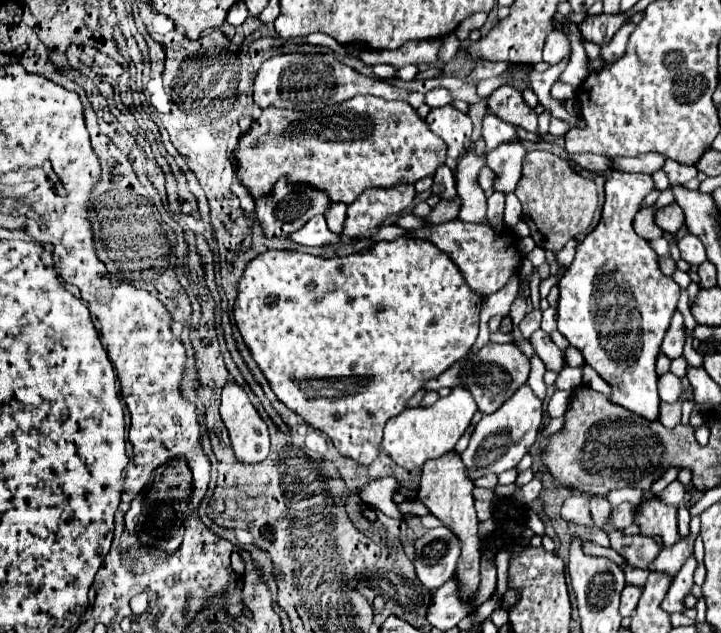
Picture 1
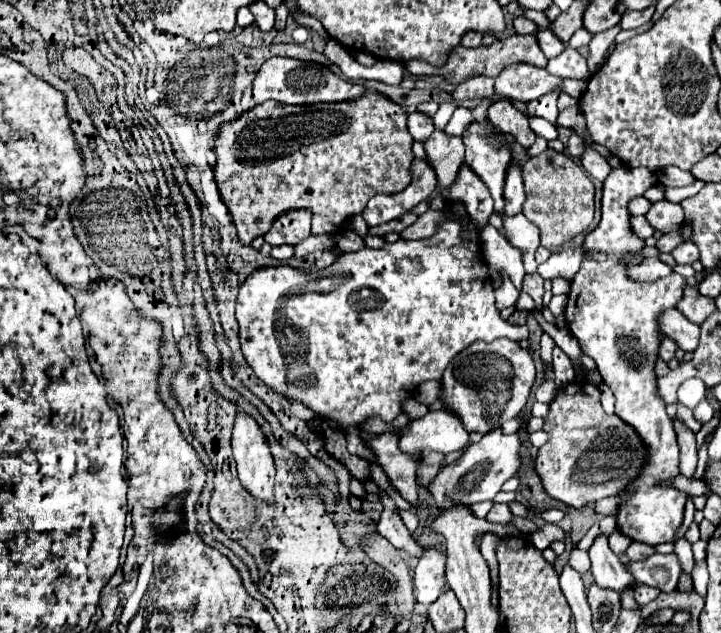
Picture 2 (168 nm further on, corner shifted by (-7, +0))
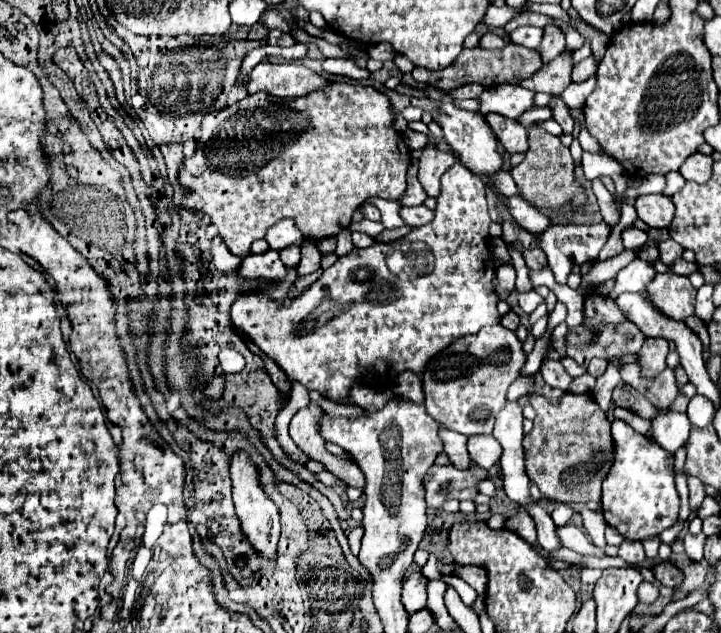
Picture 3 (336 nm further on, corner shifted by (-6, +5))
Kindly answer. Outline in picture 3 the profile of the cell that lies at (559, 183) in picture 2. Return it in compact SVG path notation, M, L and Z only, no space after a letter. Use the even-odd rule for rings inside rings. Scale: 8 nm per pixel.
M531 126L529 128L529 150L521 164L517 164L511 170L511 176L521 190L523 198L539 208L545 214L561 212L563 208L579 208L587 204L587 194L581 182L575 178L575 164L569 154L569 148L565 148L557 136L545 132L543 128Z

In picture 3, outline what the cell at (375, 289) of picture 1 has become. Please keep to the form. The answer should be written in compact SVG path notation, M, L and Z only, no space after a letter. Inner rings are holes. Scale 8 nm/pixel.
M457 162L441 178L435 218L409 232L409 246L405 246L405 250L401 250L401 240L353 248L293 298L289 306L269 298L263 290L243 292L231 306L233 326L259 346L289 380L297 380L307 390L317 390L331 402L345 404L351 394L351 384L365 384L363 376L367 372L381 380L377 384L391 384L405 370L421 376L429 360L457 338L501 322L497 294L491 284L495 268L491 264L491 254L487 254L489 224L491 218L483 182L471 178L467 168Z

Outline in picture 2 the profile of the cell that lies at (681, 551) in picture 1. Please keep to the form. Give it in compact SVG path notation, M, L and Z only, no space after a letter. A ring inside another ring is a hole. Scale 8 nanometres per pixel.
M654 553L644 561L628 561L626 569L636 577L638 583L658 587L662 593L670 593L678 585L678 577L682 575L678 557L674 553L660 555Z

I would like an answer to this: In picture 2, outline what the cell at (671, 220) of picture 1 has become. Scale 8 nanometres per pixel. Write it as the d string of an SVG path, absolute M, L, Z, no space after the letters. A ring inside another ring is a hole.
M658 201L658 203L652 203L650 211L646 213L646 219L648 219L648 223L656 231L670 233L670 231L676 231L676 229L682 227L682 223L684 223L684 211L676 203Z

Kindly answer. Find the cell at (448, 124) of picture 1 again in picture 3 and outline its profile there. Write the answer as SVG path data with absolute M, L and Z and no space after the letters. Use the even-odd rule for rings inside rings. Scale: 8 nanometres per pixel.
M427 144L423 148L423 154L419 158L419 182L425 188L427 196L437 198L439 196L439 180L447 168L451 168L457 162L457 156L453 152L439 150L435 144Z

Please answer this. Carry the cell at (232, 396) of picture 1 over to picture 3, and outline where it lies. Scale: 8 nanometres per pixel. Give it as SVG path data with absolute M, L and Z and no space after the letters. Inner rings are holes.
M237 450L231 458L231 480L233 480L233 502L235 514L241 520L243 534L249 538L253 548L267 558L275 558L277 540L279 540L279 508L277 504L265 494L263 484L259 482L259 468L253 464L251 456L243 450Z

